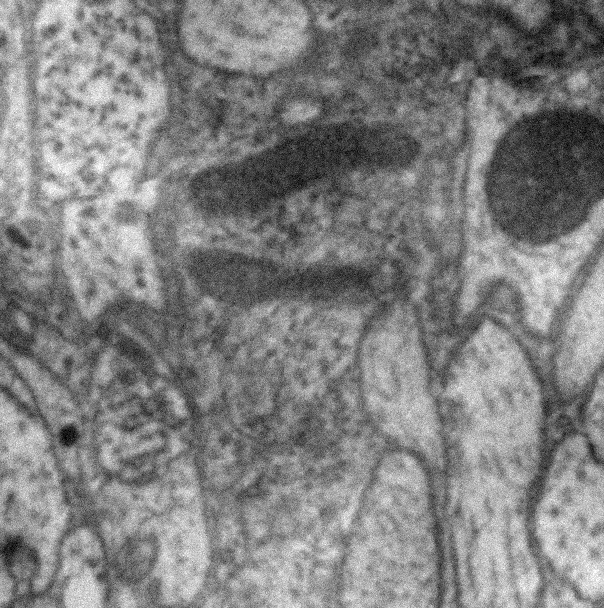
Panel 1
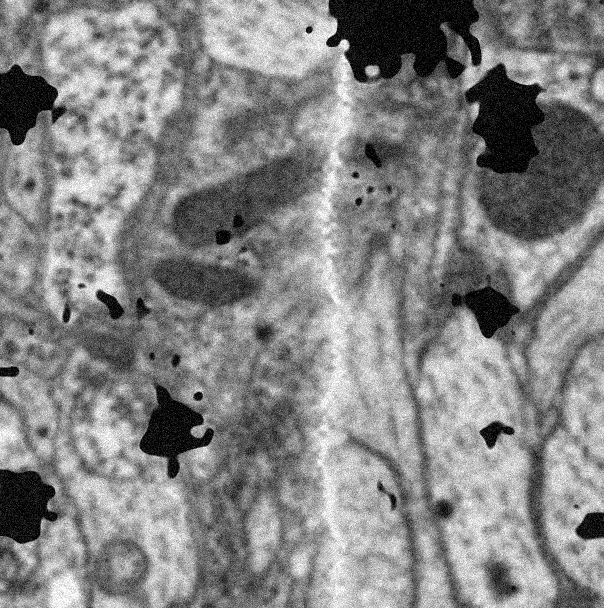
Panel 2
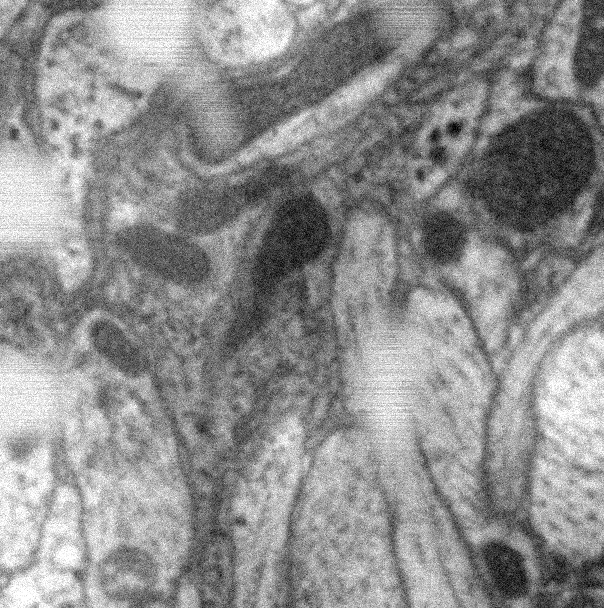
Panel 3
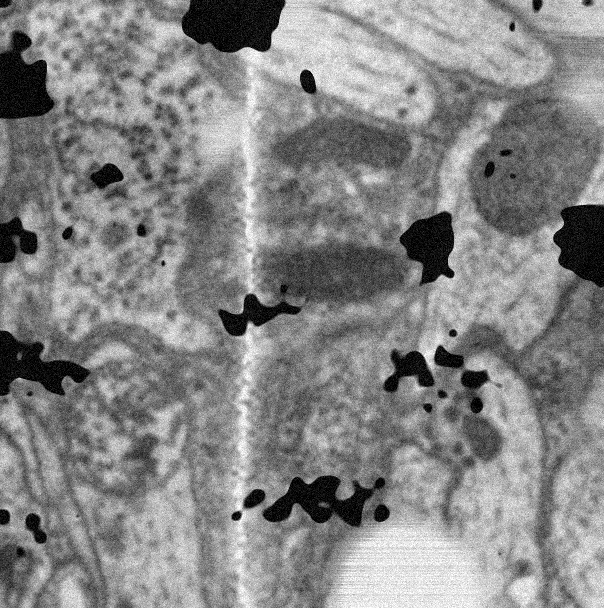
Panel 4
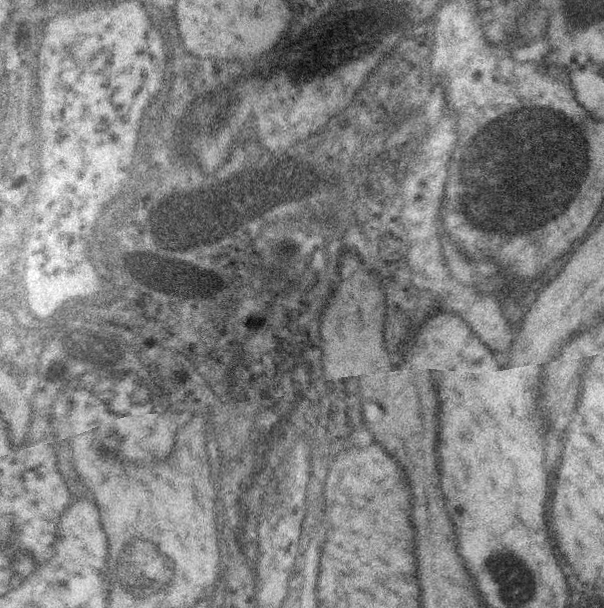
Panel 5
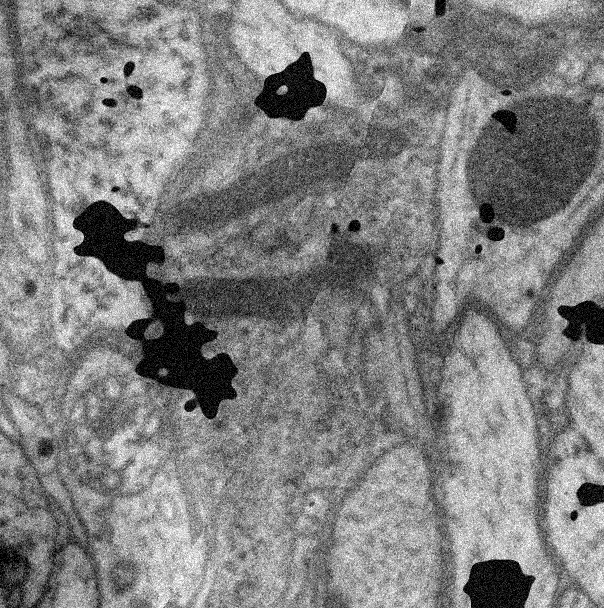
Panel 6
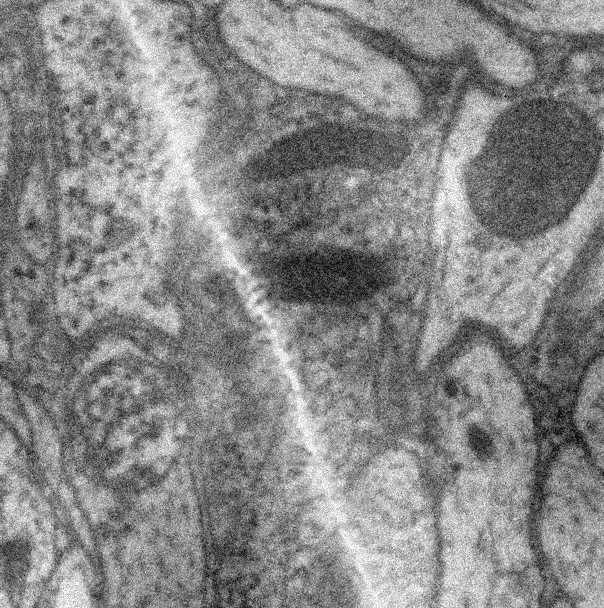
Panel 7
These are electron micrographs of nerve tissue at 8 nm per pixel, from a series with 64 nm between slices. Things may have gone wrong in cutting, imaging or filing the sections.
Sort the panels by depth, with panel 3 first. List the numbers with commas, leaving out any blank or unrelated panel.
3, 5, 2, 1, 6, 7, 4

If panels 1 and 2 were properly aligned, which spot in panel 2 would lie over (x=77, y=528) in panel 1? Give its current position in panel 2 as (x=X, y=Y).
(x=58, y=528)

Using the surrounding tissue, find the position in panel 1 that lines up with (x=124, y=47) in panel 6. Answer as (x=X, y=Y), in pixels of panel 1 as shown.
(x=114, y=51)

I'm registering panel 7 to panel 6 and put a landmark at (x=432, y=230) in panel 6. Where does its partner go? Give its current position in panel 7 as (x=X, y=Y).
(x=431, y=247)

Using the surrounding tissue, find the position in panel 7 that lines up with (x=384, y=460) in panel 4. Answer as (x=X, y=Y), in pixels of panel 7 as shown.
(x=381, y=463)

